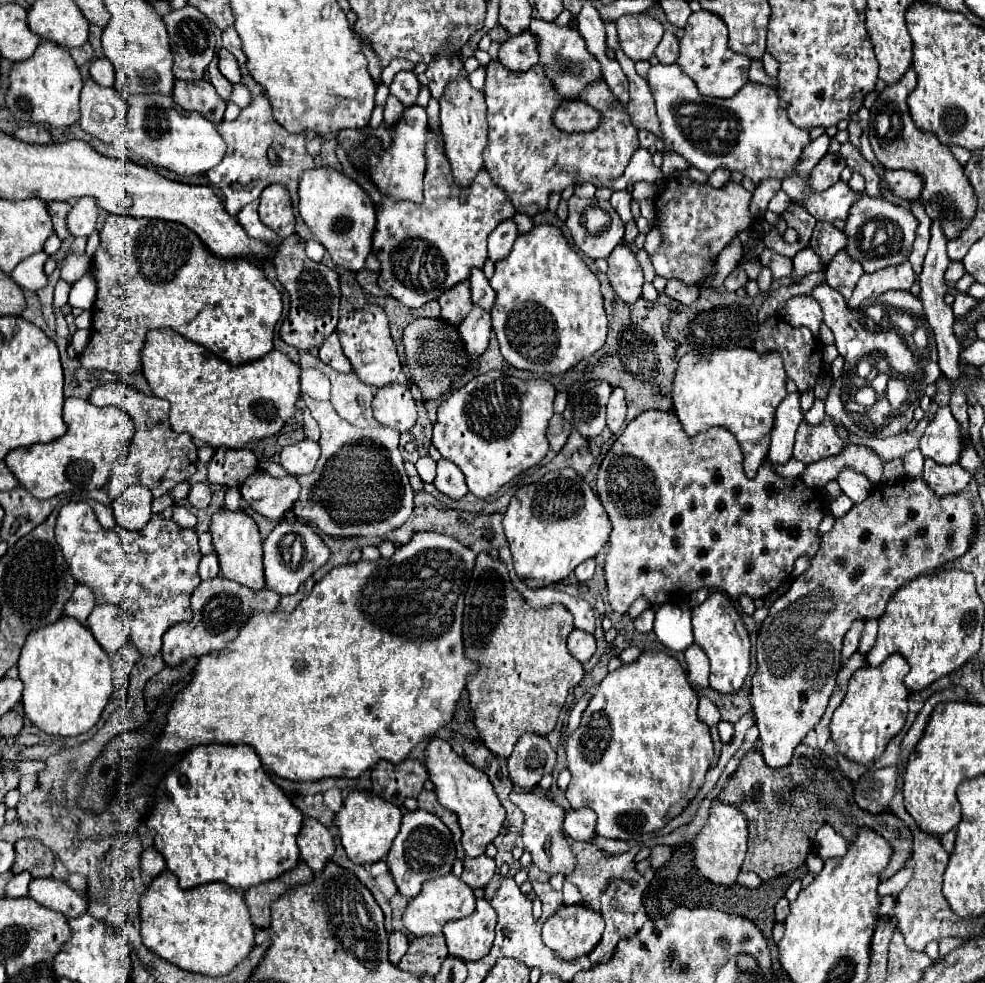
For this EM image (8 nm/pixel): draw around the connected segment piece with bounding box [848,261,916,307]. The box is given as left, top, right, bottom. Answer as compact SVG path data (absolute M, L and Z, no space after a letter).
M908 261L896 265L896 267L884 267L876 273L864 273L854 289L854 295L850 299L848 305L858 307L864 299L876 297L880 293L886 293L890 289L900 289L906 291L912 287L912 283L916 281L916 275L910 267Z

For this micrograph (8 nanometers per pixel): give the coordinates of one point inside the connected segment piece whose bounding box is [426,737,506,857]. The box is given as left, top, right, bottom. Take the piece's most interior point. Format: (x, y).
(462, 788)

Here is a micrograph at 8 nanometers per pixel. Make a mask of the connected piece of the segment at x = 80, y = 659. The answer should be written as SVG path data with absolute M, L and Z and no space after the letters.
M60 617L28 633L18 671L24 683L24 713L40 731L50 735L70 737L86 733L94 727L112 695L110 657L90 635L90 629L70 617Z

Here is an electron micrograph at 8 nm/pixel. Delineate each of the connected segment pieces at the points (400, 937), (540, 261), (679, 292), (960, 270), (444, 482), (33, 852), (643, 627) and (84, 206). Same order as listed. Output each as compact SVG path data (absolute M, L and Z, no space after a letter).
M394 931L394 933L390 935L388 943L390 943L390 961L392 961L394 965L398 965L398 961L402 959L402 955L404 955L406 949L408 949L408 937L406 937L404 933L400 933L400 931Z
M536 225L532 231L518 235L510 255L496 263L490 285L496 291L496 301L490 311L494 333L500 343L500 353L512 367L540 375L560 375L604 345L606 313L602 305L600 281L568 245L556 225Z
M670 279L668 285L666 285L666 289L664 289L664 293L668 297L684 303L684 305L690 305L690 303L694 303L698 299L700 287L698 285L686 285L680 279Z
M950 261L946 273L944 273L944 279L946 279L946 287L948 287L948 293L950 295L956 295L958 289L956 289L956 283L960 281L960 277L966 275L964 271L964 265L960 261Z
M444 457L438 461L438 475L434 479L434 485L440 493L444 493L452 499L460 499L468 493L466 477L460 471L460 467L454 465L450 459L444 459Z
M18 839L16 847L16 863L12 865L12 873L28 871L32 877L50 877L54 871L54 853L38 839Z
M646 609L640 617L634 619L634 627L640 631L640 633L648 633L652 631L652 623L654 623L654 609Z
M82 197L72 211L68 213L68 227L72 231L74 237L90 237L96 231L96 221L98 221L98 213L100 207L96 203L96 199L92 197Z

